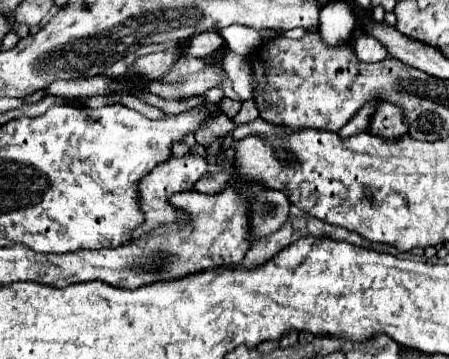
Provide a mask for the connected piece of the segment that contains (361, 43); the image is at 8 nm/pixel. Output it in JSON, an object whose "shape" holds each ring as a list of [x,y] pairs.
{"shape":[[[363,34],[353,42],[353,48],[361,62],[381,62],[387,56],[387,50],[383,44],[379,44],[375,38],[363,36]]]}

